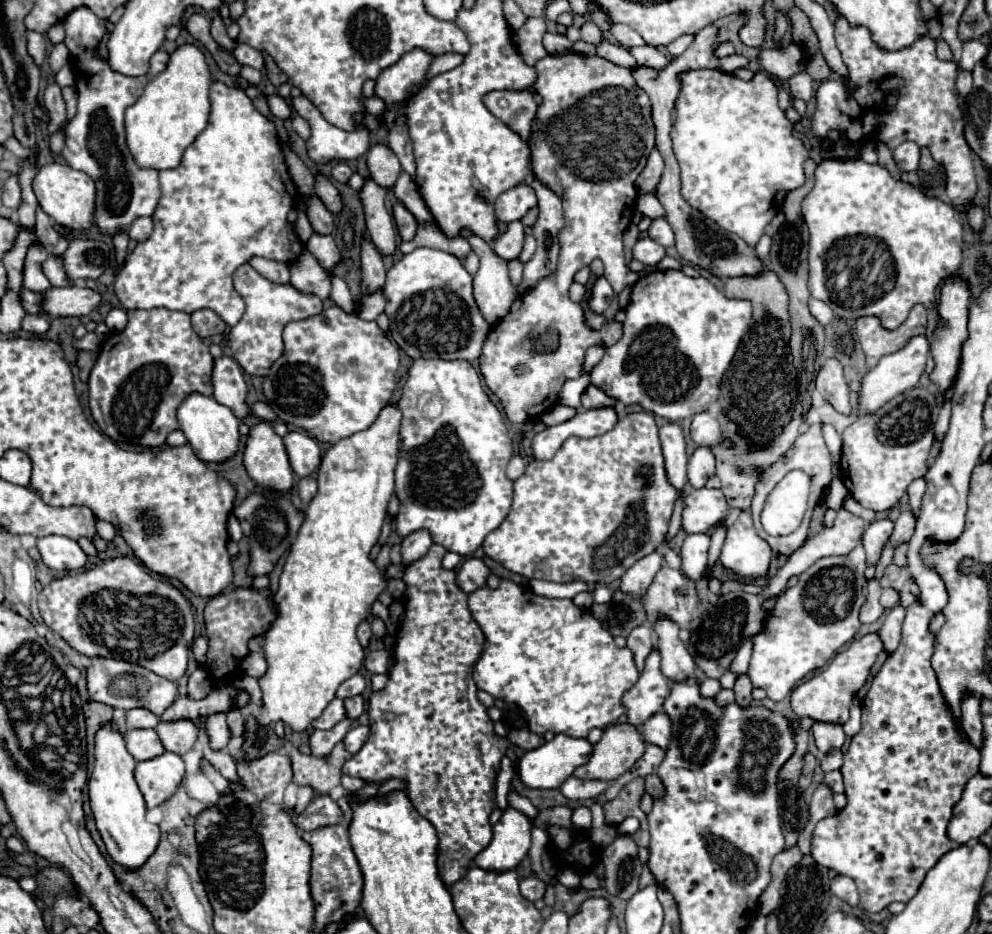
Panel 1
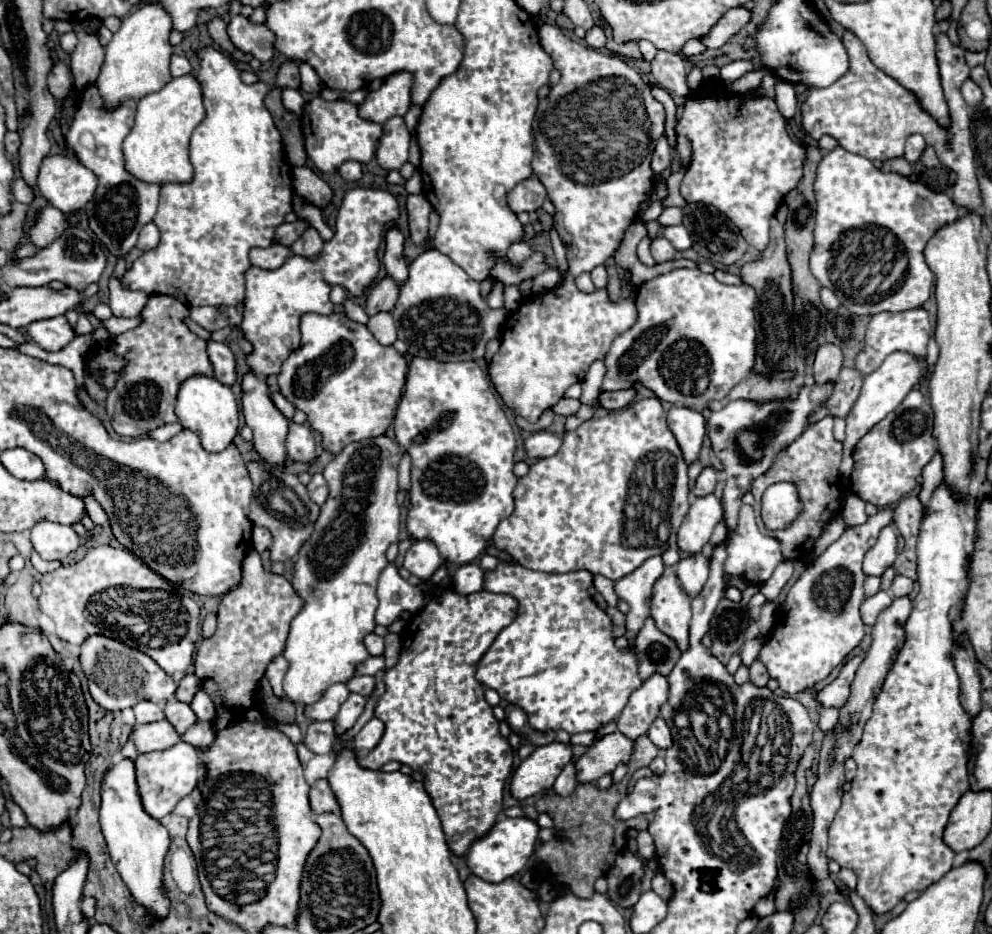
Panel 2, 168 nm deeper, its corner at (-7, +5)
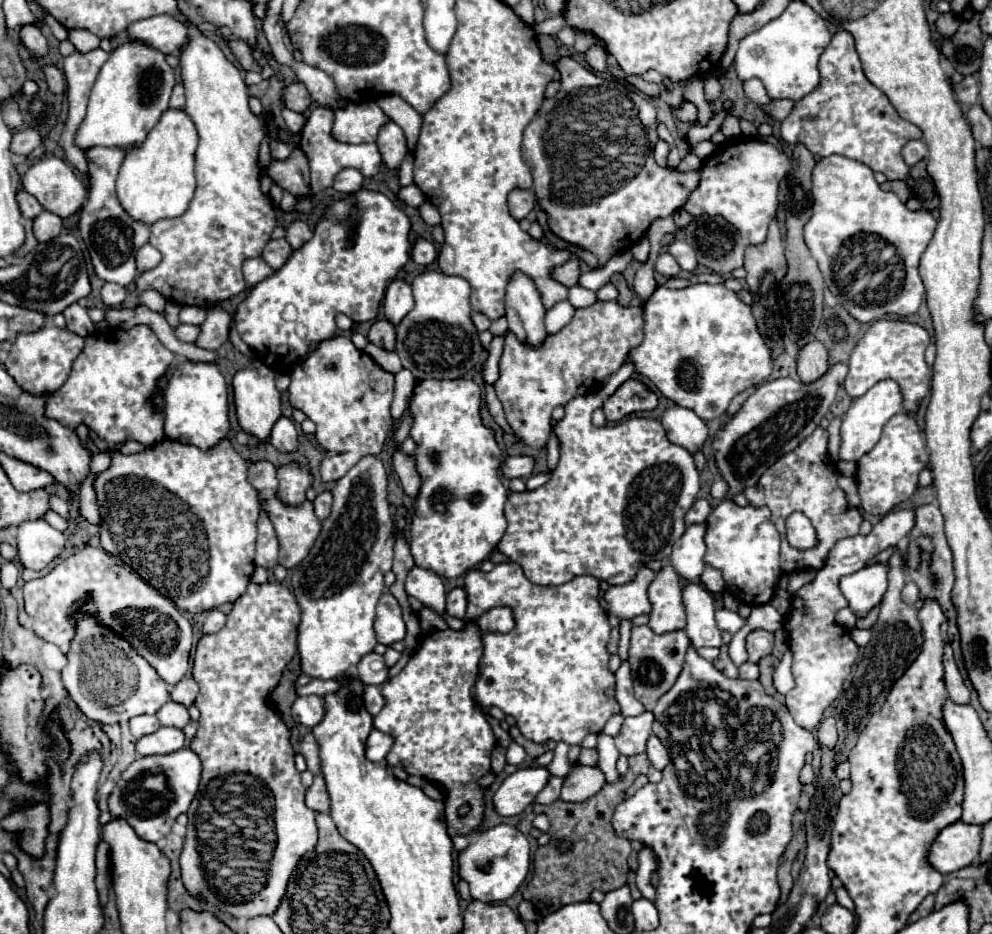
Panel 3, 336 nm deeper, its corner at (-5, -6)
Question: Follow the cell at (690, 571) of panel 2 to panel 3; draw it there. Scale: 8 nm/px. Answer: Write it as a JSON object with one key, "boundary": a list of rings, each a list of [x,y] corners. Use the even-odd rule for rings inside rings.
{"boundary":[[[688,583],[682,589],[682,603],[688,615],[686,635],[694,647],[720,647],[720,629],[714,619],[714,601],[702,583]]]}

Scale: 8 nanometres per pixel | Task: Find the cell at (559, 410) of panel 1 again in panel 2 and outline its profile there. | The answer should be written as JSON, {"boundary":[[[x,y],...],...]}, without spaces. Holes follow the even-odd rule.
{"boundary":[[[596,360],[596,362],[590,366],[590,370],[588,370],[588,374],[586,374],[584,382],[582,382],[582,388],[584,388],[584,392],[582,392],[582,396],[580,396],[580,402],[582,402],[582,404],[592,404],[594,398],[600,394],[600,384],[602,384],[604,374],[606,374],[604,362],[602,362],[602,360]]]}

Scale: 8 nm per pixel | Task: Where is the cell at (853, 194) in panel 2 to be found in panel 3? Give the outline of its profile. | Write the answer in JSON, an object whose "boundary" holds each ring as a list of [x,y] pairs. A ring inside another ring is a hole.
{"boundary":[[[830,155],[820,159],[812,171],[812,181],[814,213],[804,227],[804,239],[812,257],[818,261],[826,287],[832,291],[838,303],[860,323],[878,321],[886,315],[916,313],[924,297],[924,285],[918,275],[918,261],[934,235],[938,219],[932,217],[932,213],[926,209],[910,211],[896,193],[880,189],[874,173],[864,167],[864,163],[844,155]]]}

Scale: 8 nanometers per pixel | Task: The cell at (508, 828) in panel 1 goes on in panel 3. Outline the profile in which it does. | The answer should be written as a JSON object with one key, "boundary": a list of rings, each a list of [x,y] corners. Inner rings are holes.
{"boundary":[[[498,825],[488,831],[478,833],[470,845],[460,853],[460,877],[468,881],[470,895],[478,901],[486,903],[500,903],[506,901],[516,893],[516,889],[522,885],[522,881],[528,875],[530,869],[530,843],[512,825]]]}

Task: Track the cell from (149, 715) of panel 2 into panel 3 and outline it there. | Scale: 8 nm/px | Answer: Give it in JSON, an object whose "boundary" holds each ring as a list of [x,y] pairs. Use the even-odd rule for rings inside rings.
{"boundary":[[[138,715],[138,717],[130,719],[130,731],[136,739],[150,735],[158,729],[160,729],[160,721],[156,719],[156,715]]]}

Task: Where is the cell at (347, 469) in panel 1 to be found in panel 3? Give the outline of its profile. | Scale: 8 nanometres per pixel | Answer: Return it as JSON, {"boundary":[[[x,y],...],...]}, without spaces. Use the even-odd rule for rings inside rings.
{"boundary":[[[362,457],[332,489],[332,513],[322,521],[322,531],[314,541],[308,557],[292,573],[292,587],[302,611],[298,625],[298,653],[302,673],[312,679],[334,679],[346,675],[352,665],[370,653],[376,645],[374,635],[374,609],[384,593],[384,573],[392,567],[394,555],[394,517],[388,501],[388,475],[384,463],[374,457]]]}

